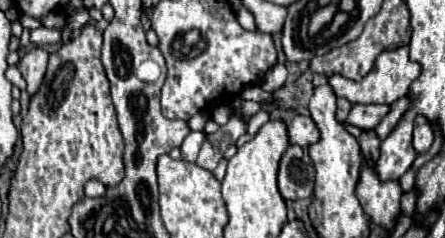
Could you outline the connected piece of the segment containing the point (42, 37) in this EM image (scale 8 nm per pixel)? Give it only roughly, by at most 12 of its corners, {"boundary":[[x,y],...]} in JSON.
{"boundary":[[31,30],[31,44],[45,46],[61,40],[61,30]]}

